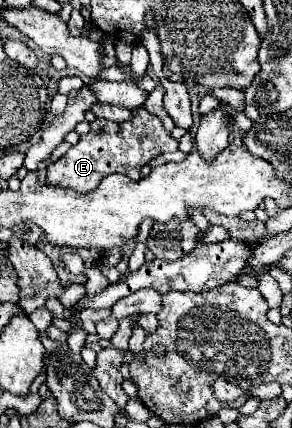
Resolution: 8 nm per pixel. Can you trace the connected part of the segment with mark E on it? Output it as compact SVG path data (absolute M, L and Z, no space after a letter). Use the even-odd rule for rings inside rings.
M142 107L134 111L130 123L120 125L108 119L94 119L90 127L90 133L82 135L80 141L70 147L62 159L48 167L48 183L70 187L78 193L88 193L96 189L108 173L122 173L136 181L140 179L140 167L146 165L152 157L178 149L178 141L172 139L172 135L164 129L162 121ZM98 129L104 129L104 133L98 135Z

